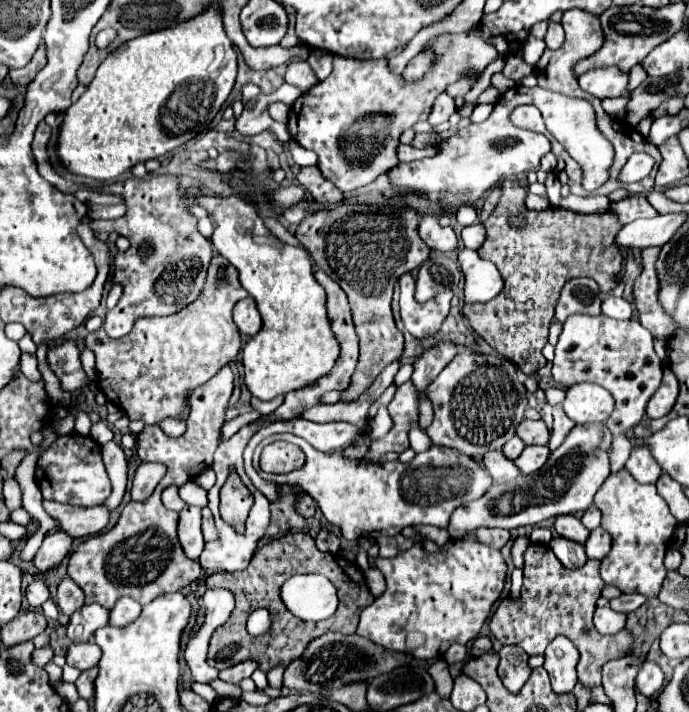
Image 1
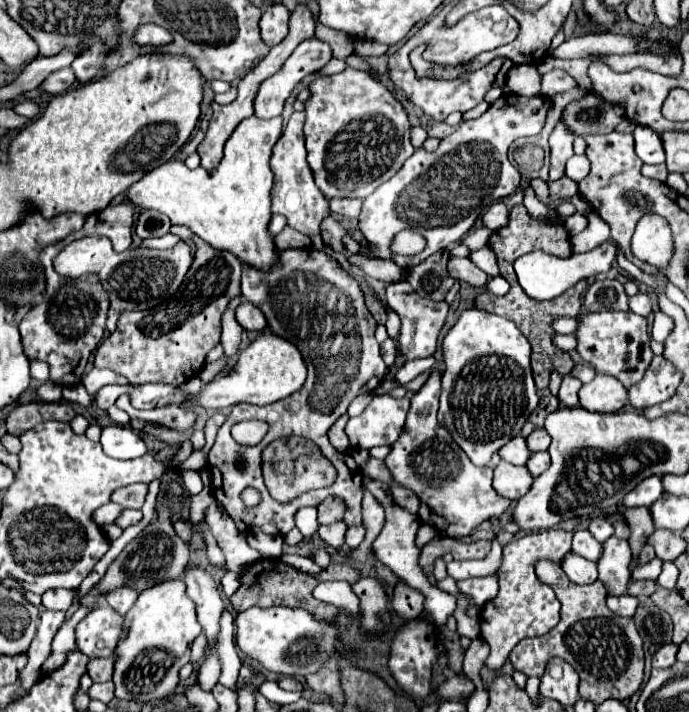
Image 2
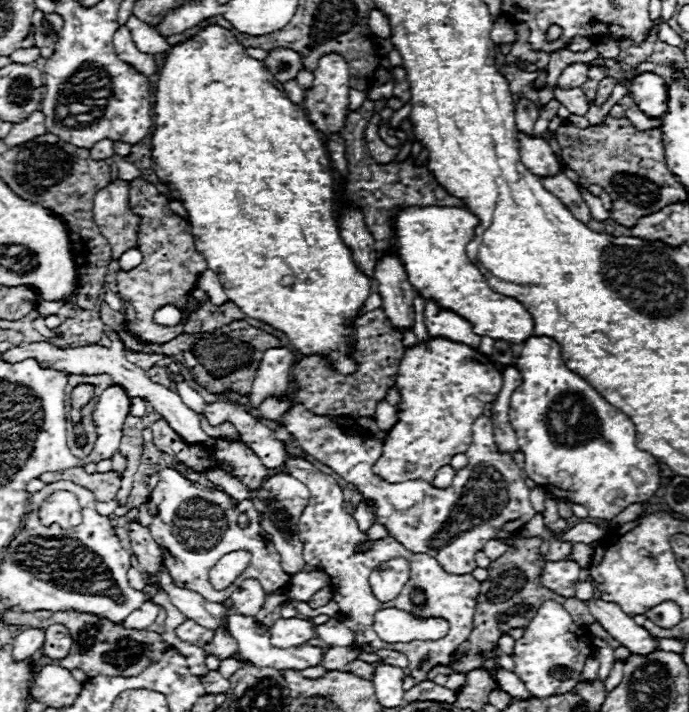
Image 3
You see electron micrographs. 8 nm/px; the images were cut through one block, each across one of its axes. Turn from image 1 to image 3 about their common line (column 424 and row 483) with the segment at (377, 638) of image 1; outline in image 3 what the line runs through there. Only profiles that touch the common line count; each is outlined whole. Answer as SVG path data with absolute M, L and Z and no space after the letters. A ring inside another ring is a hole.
M528 338L516 368L522 374L522 386L510 400L510 424L514 424L524 452L528 478L558 499L582 504L588 508L590 518L606 522L626 506L646 502L658 490L658 460L636 446L632 420L564 366L560 346L552 338ZM632 468L644 470L648 482L636 484L630 476Z

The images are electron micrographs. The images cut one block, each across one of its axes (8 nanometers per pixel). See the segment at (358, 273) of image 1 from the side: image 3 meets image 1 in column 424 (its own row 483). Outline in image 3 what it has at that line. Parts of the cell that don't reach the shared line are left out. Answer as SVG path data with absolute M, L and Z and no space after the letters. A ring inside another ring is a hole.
M216 440L216 458L224 464L230 464L234 468L234 474L250 488L258 488L262 480L266 478L266 466L260 462L260 458L242 442L226 442Z

